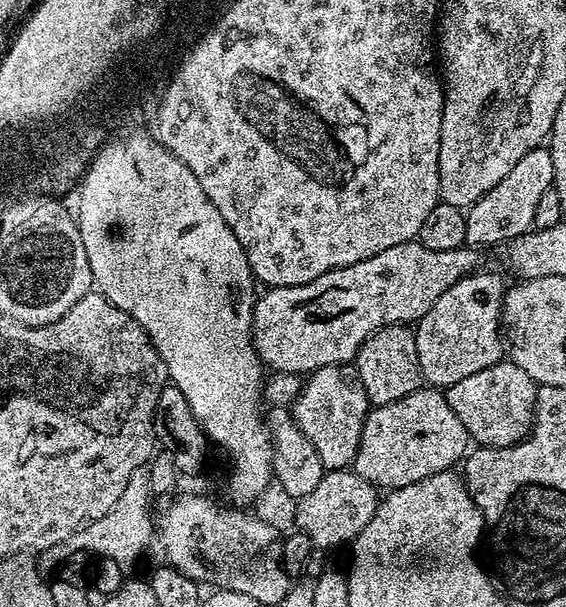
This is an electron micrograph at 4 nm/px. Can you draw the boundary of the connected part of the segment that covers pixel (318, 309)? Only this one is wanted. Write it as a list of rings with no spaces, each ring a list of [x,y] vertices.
[[[417,239],[386,247],[386,251],[378,251],[378,255],[353,265],[326,271],[310,283],[265,288],[252,309],[252,345],[261,362],[278,372],[311,375],[315,369],[355,362],[357,351],[374,331],[387,325],[419,322],[454,283],[477,272],[480,257],[476,253],[479,252],[472,247],[434,251]]]

